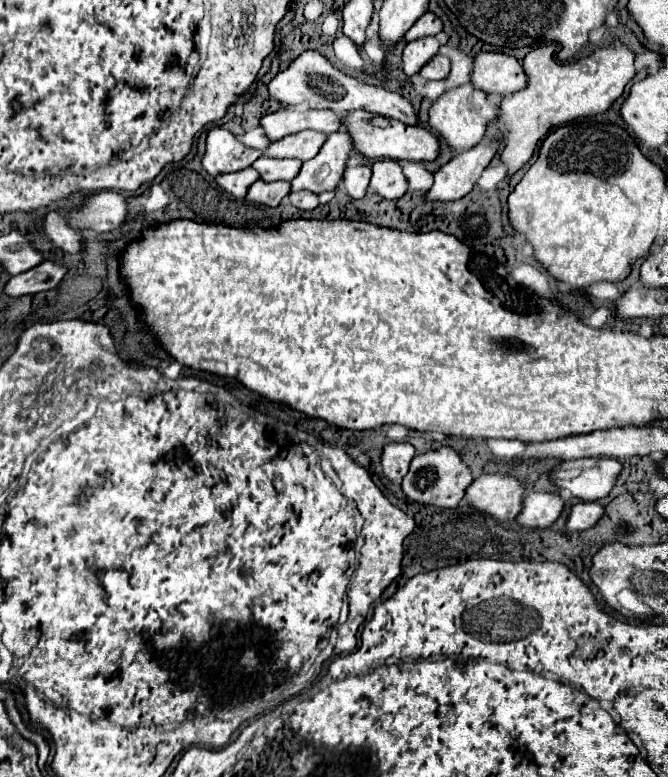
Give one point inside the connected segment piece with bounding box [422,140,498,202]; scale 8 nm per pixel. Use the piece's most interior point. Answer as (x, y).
(455, 179)

